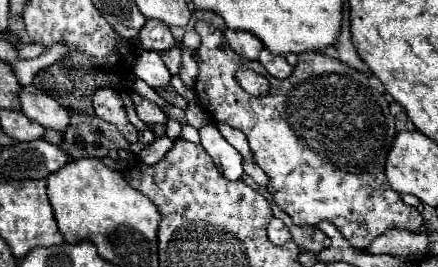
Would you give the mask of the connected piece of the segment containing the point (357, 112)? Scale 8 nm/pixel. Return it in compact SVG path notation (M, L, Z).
M196 22L194 30L196 30L196 32L200 34L200 38L202 38L200 48L196 50L196 58L198 58L198 76L196 76L196 82L194 82L196 100L198 100L200 106L206 110L206 114L208 114L208 118L210 118L212 122L216 122L216 124L222 122L222 124L228 124L228 126L238 128L238 130L244 132L244 136L248 138L250 150L252 150L252 154L254 154L256 164L270 176L270 186L268 186L268 188L270 188L270 192L272 192L272 196L274 196L274 202L292 218L292 222L294 222L296 226L314 226L314 224L318 224L320 220L328 220L328 222L332 222L332 224L342 232L342 236L344 236L354 248L360 248L360 250L366 248L366 246L370 246L370 242L372 242L376 236L380 236L380 234L384 234L386 230L392 230L392 228L410 230L410 232L420 232L420 228L422 228L422 214L420 214L416 208L404 204L402 198L400 198L400 194L394 192L394 190L390 188L390 184L386 182L382 158L386 160L386 152L390 150L392 140L394 140L394 136L396 136L396 126L394 126L394 116L392 116L390 110L388 110L388 100L384 98L384 94L382 94L380 90L376 90L376 88L372 86L372 82L370 82L370 78L368 78L366 74L362 74L362 72L358 72L358 70L354 70L354 68L350 68L350 66L344 66L338 58L326 56L326 54L322 54L322 52L304 52L302 56L298 56L298 66L294 68L294 72L292 72L290 78L278 80L278 78L270 76L270 90L268 90L268 94L264 94L264 96L252 96L252 94L248 94L248 92L238 84L236 72L238 72L238 70L254 70L254 72L258 72L260 76L268 76L268 72L264 70L264 66L262 66L260 62L252 62L252 60L246 60L246 58L240 58L238 54L234 54L234 52L230 50L230 46L228 46L224 34L222 34L220 30L214 30L214 28L208 26L206 22Z

